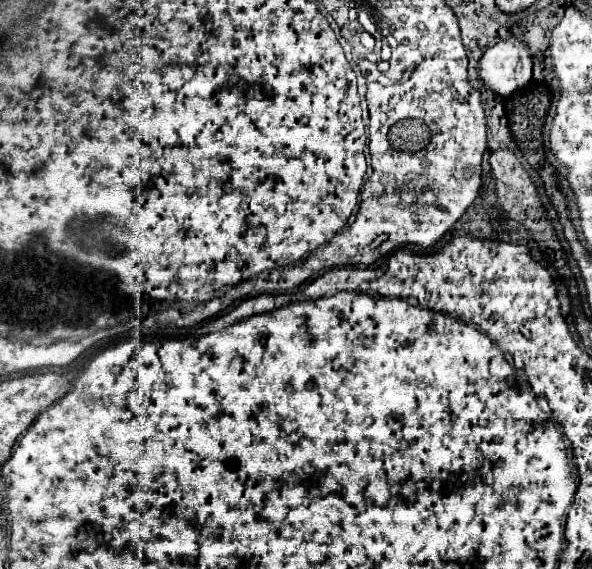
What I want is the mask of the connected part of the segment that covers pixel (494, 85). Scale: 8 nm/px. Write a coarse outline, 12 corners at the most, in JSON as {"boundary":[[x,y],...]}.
{"boundary":[[516,36],[482,56],[478,74],[504,98],[532,80],[532,54]]}

